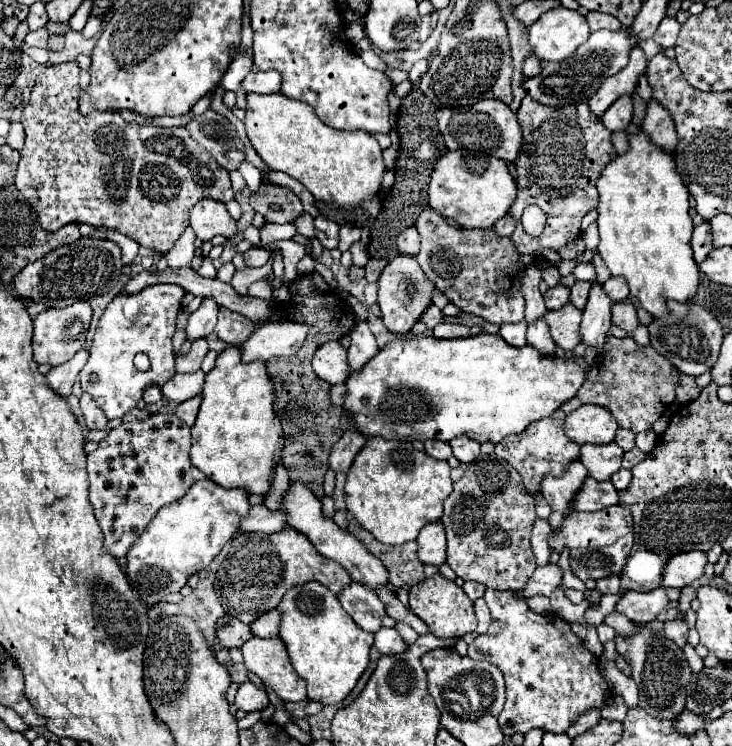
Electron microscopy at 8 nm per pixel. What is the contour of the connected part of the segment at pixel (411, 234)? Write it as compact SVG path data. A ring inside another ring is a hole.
M415 227L405 229L399 237L397 237L397 249L401 255L417 255L419 251L419 235Z

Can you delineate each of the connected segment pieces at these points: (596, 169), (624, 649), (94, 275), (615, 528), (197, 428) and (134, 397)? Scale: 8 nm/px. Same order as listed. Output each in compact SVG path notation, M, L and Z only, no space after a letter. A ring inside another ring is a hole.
M525 95L517 119L523 127L523 145L521 155L517 157L517 199L511 207L511 215L517 221L517 229L511 235L519 253L531 255L537 249L549 247L559 249L579 237L579 225L585 213L597 207L597 189L595 181L601 173L601 167L617 157L617 151L611 143L611 133L603 127L601 121L589 115L587 103L549 107ZM553 203L553 213L547 215L545 231L539 237L529 237L521 227L521 215L527 205Z
M639 627L633 637L615 635L615 649L629 661L633 679L639 685L639 707L659 719L675 719L685 709L685 685L691 677L691 667L681 647L669 641L663 633L653 633L647 627Z
M79 239L77 243L59 247L43 259L29 263L15 277L15 289L21 299L41 301L47 307L67 307L75 301L89 301L91 297L109 293L121 275L121 249L113 241Z
M613 505L613 507L601 509L601 511L593 511L593 513L571 511L563 519L559 531L553 531L549 535L549 547L551 547L551 551L557 551L557 553L561 553L565 547L569 549L571 571L581 581L619 575L621 569L625 567L625 561L633 547L631 511L623 505Z
M229 347L217 357L217 365L205 377L203 385L203 401L197 415L197 421L191 429L191 463L201 469L211 481L225 489L245 489L249 493L267 495L269 487L275 479L275 467L283 455L283 429L281 421L273 411L273 383L269 383L269 375L263 363L241 363L239 347Z
M151 285L135 295L117 295L103 311L93 345L91 357L79 373L83 391L93 395L107 419L123 417L137 405L149 385L163 385L175 375L175 351L171 345L175 333L175 319L181 309L183 287L177 285ZM135 353L145 353L151 361L149 371L139 371L133 365ZM91 375L97 375L93 381Z

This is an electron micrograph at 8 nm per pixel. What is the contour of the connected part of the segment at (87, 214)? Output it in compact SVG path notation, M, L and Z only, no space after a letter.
M59 63L59 65L47 67L37 77L35 87L33 87L31 97L29 97L29 103L23 107L21 125L25 129L27 139L25 139L25 147L21 149L21 161L19 161L19 169L17 169L17 175L15 175L15 185L23 193L27 203L37 211L41 227L45 227L45 231L57 231L57 229L61 229L67 223L87 223L87 225L93 225L93 227L115 229L117 233L127 235L129 239L137 241L143 247L149 247L149 249L165 253L165 251L169 251L175 245L175 241L181 237L181 233L189 225L189 211L199 199L215 199L215 201L227 203L227 201L231 201L235 197L235 193L231 189L229 173L215 161L215 157L211 153L207 153L199 143L191 141L191 137L187 135L185 127L137 125L137 123L125 121L117 113L101 113L101 111L95 111L95 113L89 113L87 117L83 117L77 111L77 101L79 101L79 65L77 63Z

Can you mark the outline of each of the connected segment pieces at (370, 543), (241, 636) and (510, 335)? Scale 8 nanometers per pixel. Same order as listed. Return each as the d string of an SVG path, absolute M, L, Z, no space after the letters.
M355 519L349 521L347 531L351 535L355 535L375 557L379 557L383 561L383 565L389 571L389 585L395 591L399 591L401 587L409 589L425 579L425 573L423 573L425 565L417 557L417 543L415 541L395 545L395 547L383 545L367 529L363 529Z
M221 617L221 623L217 625L217 637L221 639L223 647L227 647L227 649L229 647L241 647L243 641L247 641L247 639L253 637L251 627L245 625L245 623L241 623L239 619L237 619L237 623L227 623L223 619L225 617Z
M519 321L515 325L501 325L499 335L513 347L521 347L525 345L525 329L527 329L527 321Z

